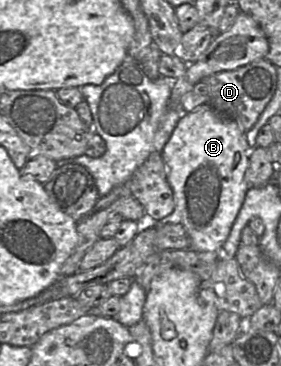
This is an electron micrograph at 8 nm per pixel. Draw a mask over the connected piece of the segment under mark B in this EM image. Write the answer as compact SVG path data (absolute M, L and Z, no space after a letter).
M208 103L193 111L182 113L162 157L167 168L167 179L172 188L177 222L181 222L191 239L191 248L198 252L221 253L249 189L246 172L250 147L245 131L238 123L215 111Z

